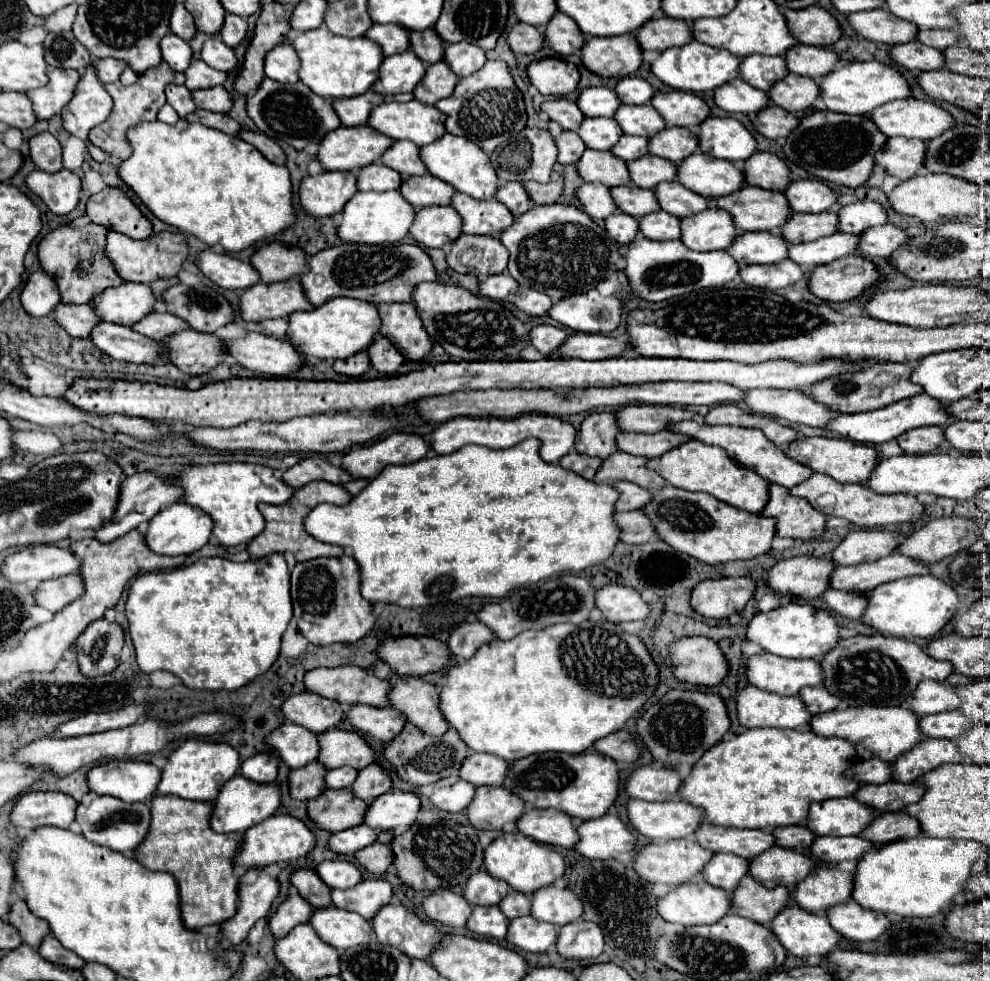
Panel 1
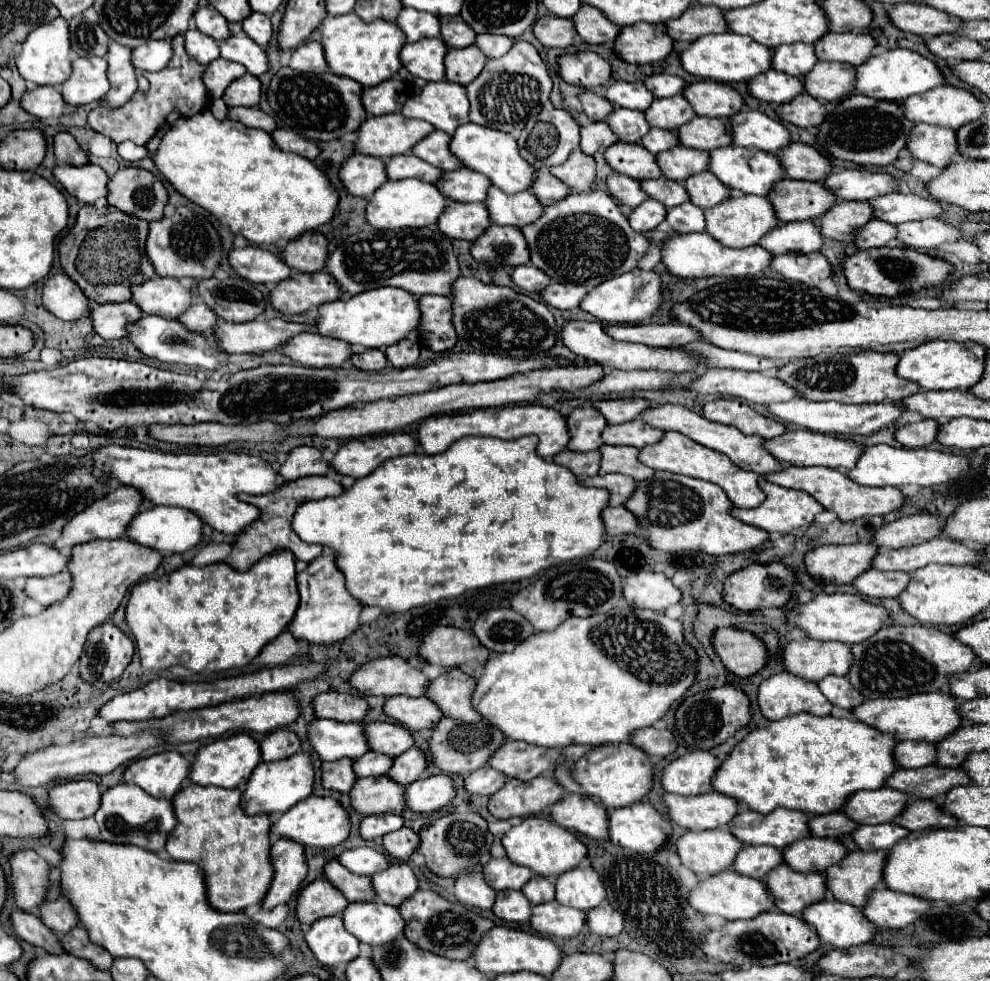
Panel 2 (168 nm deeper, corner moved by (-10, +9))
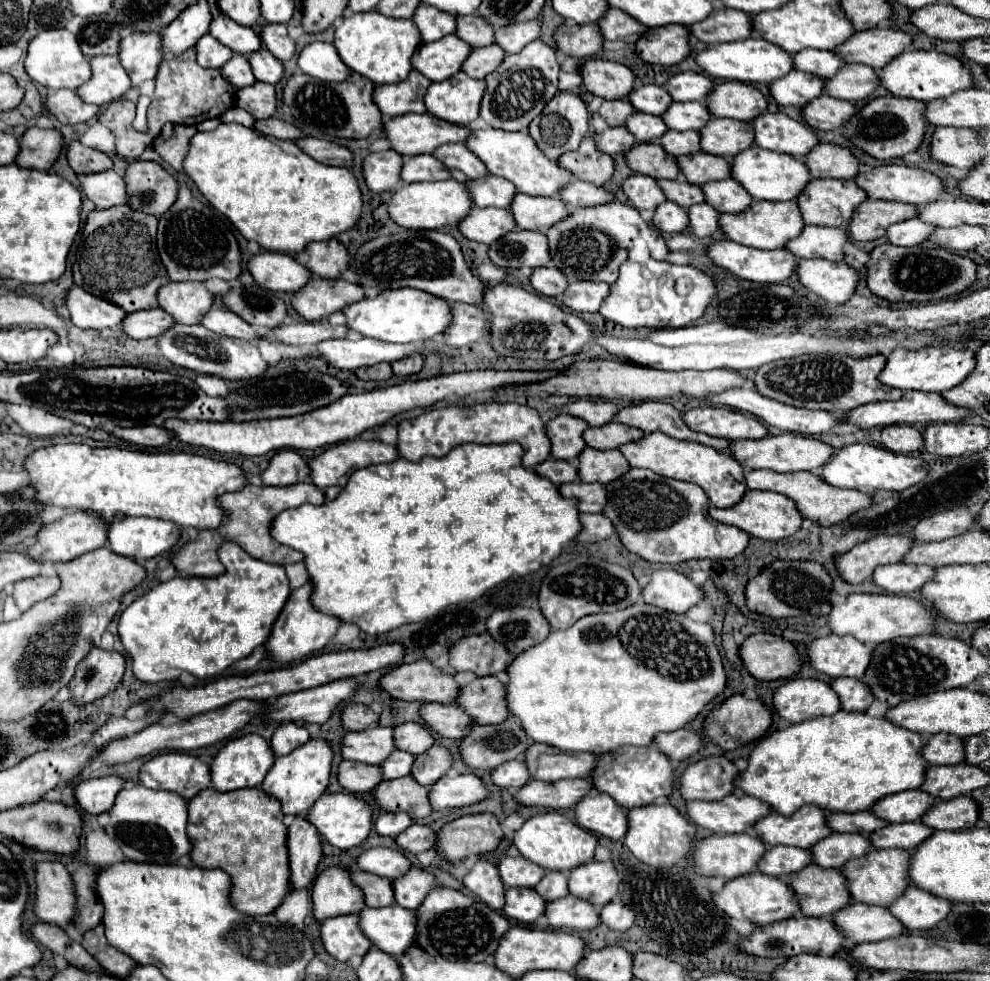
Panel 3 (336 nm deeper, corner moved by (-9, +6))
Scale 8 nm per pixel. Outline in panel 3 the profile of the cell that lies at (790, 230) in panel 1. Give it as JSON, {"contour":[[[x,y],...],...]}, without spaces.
{"contour":[[[868,198],[866,202],[862,202],[862,206],[858,206],[858,210],[854,210],[854,218],[850,218],[846,234],[850,234],[852,242],[872,242],[882,238],[890,224],[914,216],[916,216],[914,204]]]}

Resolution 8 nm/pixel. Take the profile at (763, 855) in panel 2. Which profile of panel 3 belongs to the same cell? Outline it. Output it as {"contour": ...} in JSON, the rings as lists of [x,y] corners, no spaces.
{"contour":[[[774,846],[766,850],[762,862],[758,862],[758,872],[780,880],[788,880],[790,874],[802,870],[810,862],[812,862],[810,850],[802,850],[794,846]]]}

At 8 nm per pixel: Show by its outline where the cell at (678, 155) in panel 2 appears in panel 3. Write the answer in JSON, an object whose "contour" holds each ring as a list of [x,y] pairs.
{"contour":[[[706,152],[678,156],[676,162],[686,182],[696,184],[696,186],[702,186],[710,180],[722,180],[730,176],[730,164],[724,158],[712,156]]]}

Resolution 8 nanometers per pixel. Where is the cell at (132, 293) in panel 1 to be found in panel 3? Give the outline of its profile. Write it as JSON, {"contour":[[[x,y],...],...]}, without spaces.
{"contour":[[[166,282],[158,290],[158,306],[178,324],[200,324],[214,298],[202,282]]]}

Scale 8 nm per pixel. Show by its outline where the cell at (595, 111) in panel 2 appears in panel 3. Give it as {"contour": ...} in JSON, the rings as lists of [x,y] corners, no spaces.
{"contour":[[[604,100],[598,108],[598,114],[608,122],[608,126],[622,126],[624,120],[634,112],[636,110],[630,106],[628,100]]]}

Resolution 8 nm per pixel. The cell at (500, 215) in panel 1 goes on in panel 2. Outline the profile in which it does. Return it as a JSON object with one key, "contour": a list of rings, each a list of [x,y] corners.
{"contour":[[[495,185],[491,187],[485,205],[491,213],[493,223],[513,225],[513,227],[525,227],[525,225],[537,221],[545,209],[531,191],[507,195]]]}

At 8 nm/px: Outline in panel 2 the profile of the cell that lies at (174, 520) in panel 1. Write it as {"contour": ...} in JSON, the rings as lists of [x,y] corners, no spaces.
{"contour":[[[149,507],[147,511],[139,511],[127,525],[125,537],[133,543],[139,543],[143,547],[151,547],[163,555],[167,553],[185,553],[187,549],[195,547],[201,541],[201,527],[203,523],[195,519],[189,511],[179,511],[177,507]]]}

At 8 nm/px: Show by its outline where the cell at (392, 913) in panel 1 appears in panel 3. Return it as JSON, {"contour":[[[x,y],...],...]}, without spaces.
{"contour":[[[434,888],[430,890],[430,894],[424,898],[422,906],[416,908],[416,920],[418,920],[418,926],[416,926],[416,944],[422,946],[422,950],[426,950],[428,954],[432,956],[440,956],[440,958],[446,958],[446,960],[452,960],[452,962],[458,962],[458,960],[468,960],[468,962],[488,962],[498,946],[498,940],[500,936],[510,928],[510,922],[500,916],[496,910],[488,908],[486,904],[482,904],[480,900],[472,898],[472,896],[466,896],[458,890],[452,890],[452,888]]]}

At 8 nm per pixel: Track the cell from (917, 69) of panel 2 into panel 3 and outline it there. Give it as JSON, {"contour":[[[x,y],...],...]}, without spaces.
{"contour":[[[904,50],[892,62],[888,62],[878,72],[880,84],[898,98],[914,98],[922,102],[946,98],[958,90],[972,86],[972,72],[962,66],[956,58],[940,52],[926,52],[926,50]]]}

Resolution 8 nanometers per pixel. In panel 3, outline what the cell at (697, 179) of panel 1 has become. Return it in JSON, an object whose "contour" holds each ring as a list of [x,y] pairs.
{"contour":[[[750,146],[736,154],[730,172],[732,178],[740,182],[754,200],[794,200],[812,180],[804,162],[796,160],[790,154],[778,154],[772,150],[762,150],[758,146]]]}

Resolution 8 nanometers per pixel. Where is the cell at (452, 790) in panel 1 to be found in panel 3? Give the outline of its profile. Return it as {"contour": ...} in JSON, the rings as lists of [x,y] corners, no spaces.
{"contour":[[[518,758],[518,760],[510,760],[502,766],[498,766],[496,770],[492,770],[492,782],[498,788],[522,788],[528,782],[528,770],[526,764]]]}

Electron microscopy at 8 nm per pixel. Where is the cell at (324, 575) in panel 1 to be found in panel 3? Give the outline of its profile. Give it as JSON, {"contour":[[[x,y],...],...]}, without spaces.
{"contour":[[[310,582],[302,584],[300,588],[292,590],[286,606],[282,608],[278,620],[274,622],[272,626],[272,634],[266,642],[266,648],[270,652],[270,656],[276,660],[276,662],[282,662],[282,664],[288,664],[288,662],[294,662],[294,660],[300,660],[304,656],[310,656],[318,650],[322,650],[330,638],[334,638],[336,630],[340,628],[342,622],[338,622],[334,616],[326,616],[322,614],[320,610],[314,610],[310,608],[310,594],[312,594],[312,586]]]}

